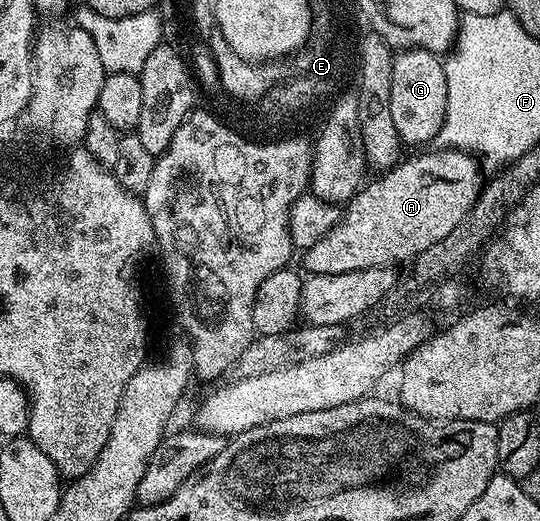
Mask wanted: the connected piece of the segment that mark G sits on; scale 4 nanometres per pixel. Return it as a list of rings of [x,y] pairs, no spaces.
[[[410,48],[396,56],[398,63],[390,78],[390,114],[400,135],[401,145],[435,141],[446,118],[446,70],[444,60],[425,48]]]

